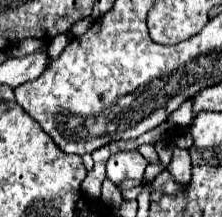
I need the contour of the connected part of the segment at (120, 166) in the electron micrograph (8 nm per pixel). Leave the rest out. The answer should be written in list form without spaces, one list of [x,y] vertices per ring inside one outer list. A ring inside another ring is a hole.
[[[121,151],[111,155],[107,161],[107,179],[111,179],[115,185],[119,185],[125,179],[143,179],[147,167],[147,159],[139,155],[137,151]]]

